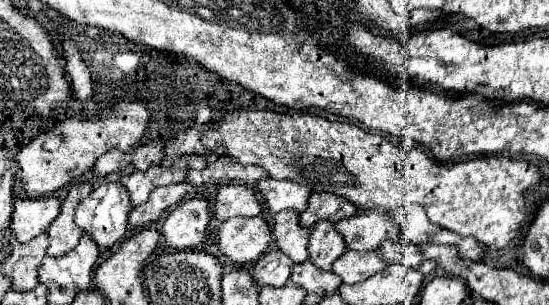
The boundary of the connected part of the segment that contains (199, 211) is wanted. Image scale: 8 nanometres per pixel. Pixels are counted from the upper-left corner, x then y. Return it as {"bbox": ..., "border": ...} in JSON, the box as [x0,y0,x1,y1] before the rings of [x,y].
{"bbox":[162,198,210,250],"border":[[[190,198],[178,204],[162,224],[162,238],[166,250],[196,250],[204,240],[208,222],[210,210],[206,198]]]}

